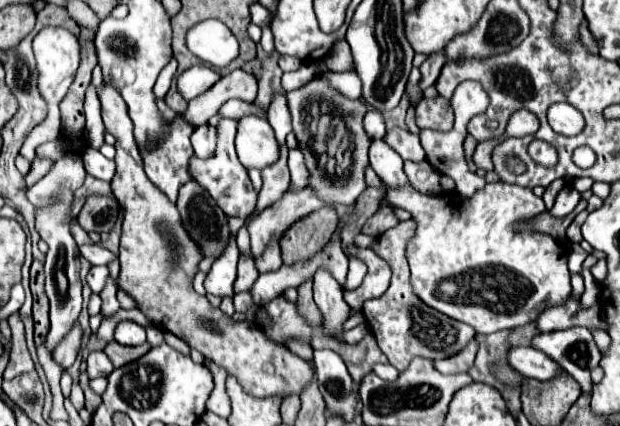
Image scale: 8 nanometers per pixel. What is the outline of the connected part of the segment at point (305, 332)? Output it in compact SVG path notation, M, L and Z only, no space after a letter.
M277 296L269 304L265 304L265 310L273 320L273 328L265 328L265 334L271 340L281 344L285 344L287 338L311 340L311 326L303 318L299 318L295 304L287 302L283 296Z

